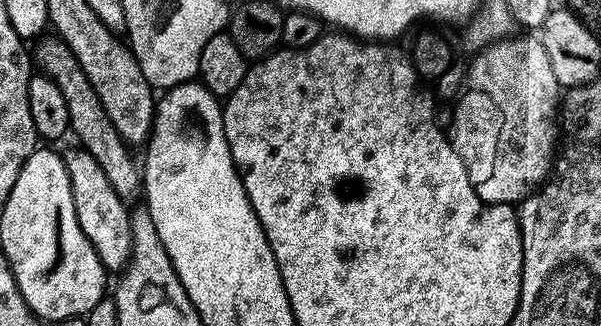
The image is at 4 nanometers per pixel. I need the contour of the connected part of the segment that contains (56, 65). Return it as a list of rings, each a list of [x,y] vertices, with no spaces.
[[[55,35],[46,36],[41,36],[35,42],[35,44],[37,43],[36,50],[33,51],[31,60],[34,65],[34,60],[36,60],[36,65],[40,68],[37,69],[39,76],[48,77],[53,81],[58,87],[58,91],[62,91],[62,95],[66,98],[71,136],[76,136],[78,139],[76,141],[83,149],[98,161],[99,167],[102,167],[102,171],[106,173],[110,187],[121,197],[128,197],[130,193],[139,194],[142,189],[141,170],[138,168],[137,162],[135,165],[131,161],[128,155],[130,151],[124,138],[112,126],[112,120],[105,115],[102,103],[86,75],[86,71],[82,71],[74,51],[70,51],[70,47],[66,47],[64,41]]]

